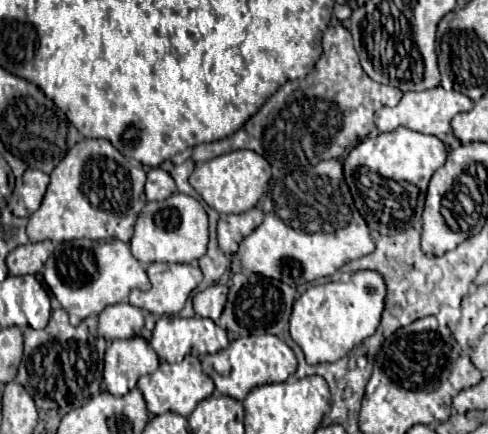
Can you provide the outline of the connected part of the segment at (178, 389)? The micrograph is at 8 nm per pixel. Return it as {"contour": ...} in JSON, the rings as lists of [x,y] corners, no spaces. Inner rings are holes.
{"contour":[[[186,356],[182,362],[178,364],[168,364],[168,362],[160,362],[160,368],[154,374],[142,376],[138,380],[138,388],[144,394],[146,406],[152,414],[166,414],[166,412],[176,412],[180,416],[190,416],[192,410],[196,408],[196,404],[208,396],[212,396],[214,392],[214,382],[212,378],[208,378],[202,368],[200,368],[200,360],[196,356]]]}

